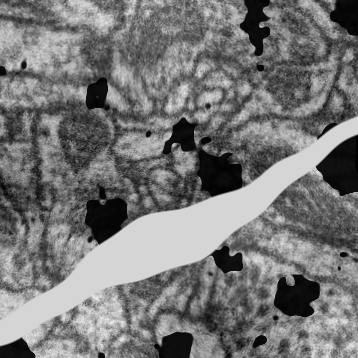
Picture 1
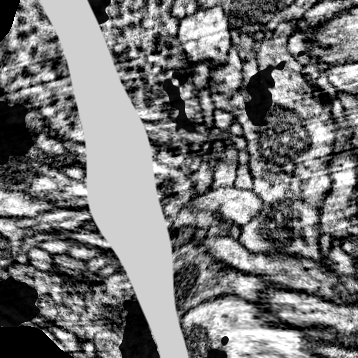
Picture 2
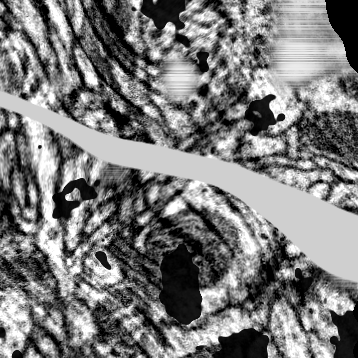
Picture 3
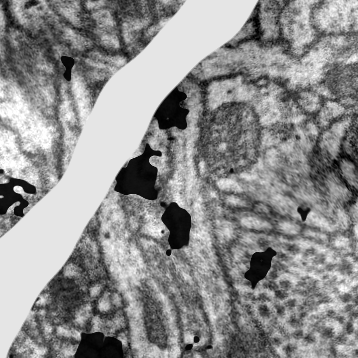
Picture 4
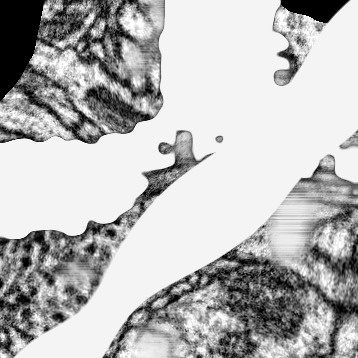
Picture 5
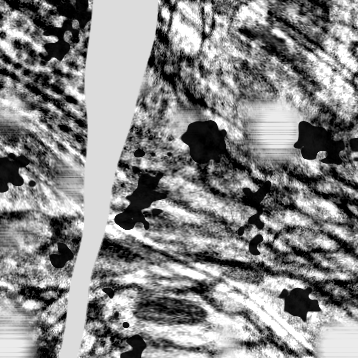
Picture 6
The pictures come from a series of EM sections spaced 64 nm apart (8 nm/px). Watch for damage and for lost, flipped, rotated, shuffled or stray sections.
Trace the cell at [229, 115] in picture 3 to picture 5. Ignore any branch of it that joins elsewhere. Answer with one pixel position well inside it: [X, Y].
[139, 318]

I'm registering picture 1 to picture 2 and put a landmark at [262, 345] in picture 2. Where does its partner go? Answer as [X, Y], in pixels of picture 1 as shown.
[65, 7]

